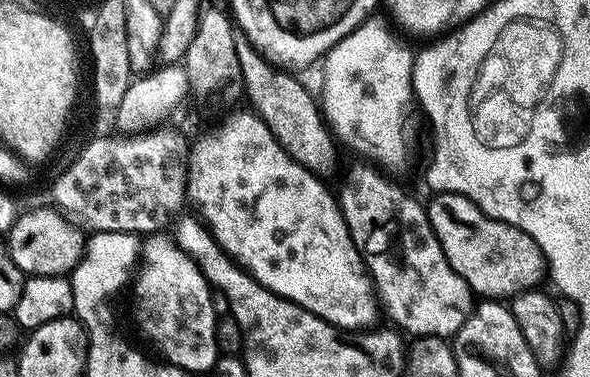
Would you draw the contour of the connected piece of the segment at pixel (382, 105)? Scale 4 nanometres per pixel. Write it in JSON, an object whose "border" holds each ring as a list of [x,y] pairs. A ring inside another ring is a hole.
{"border":[[[375,19],[364,20],[349,36],[339,40],[328,51],[327,56],[323,57],[324,77],[320,80],[318,103],[332,135],[344,148],[345,146],[353,148],[358,155],[368,159],[365,161],[379,166],[385,173],[393,174],[392,172],[404,172],[411,166],[412,151],[416,148],[416,140],[412,137],[414,52],[413,49],[408,49],[402,41],[392,37],[393,29],[387,23],[384,25],[382,21]]]}

